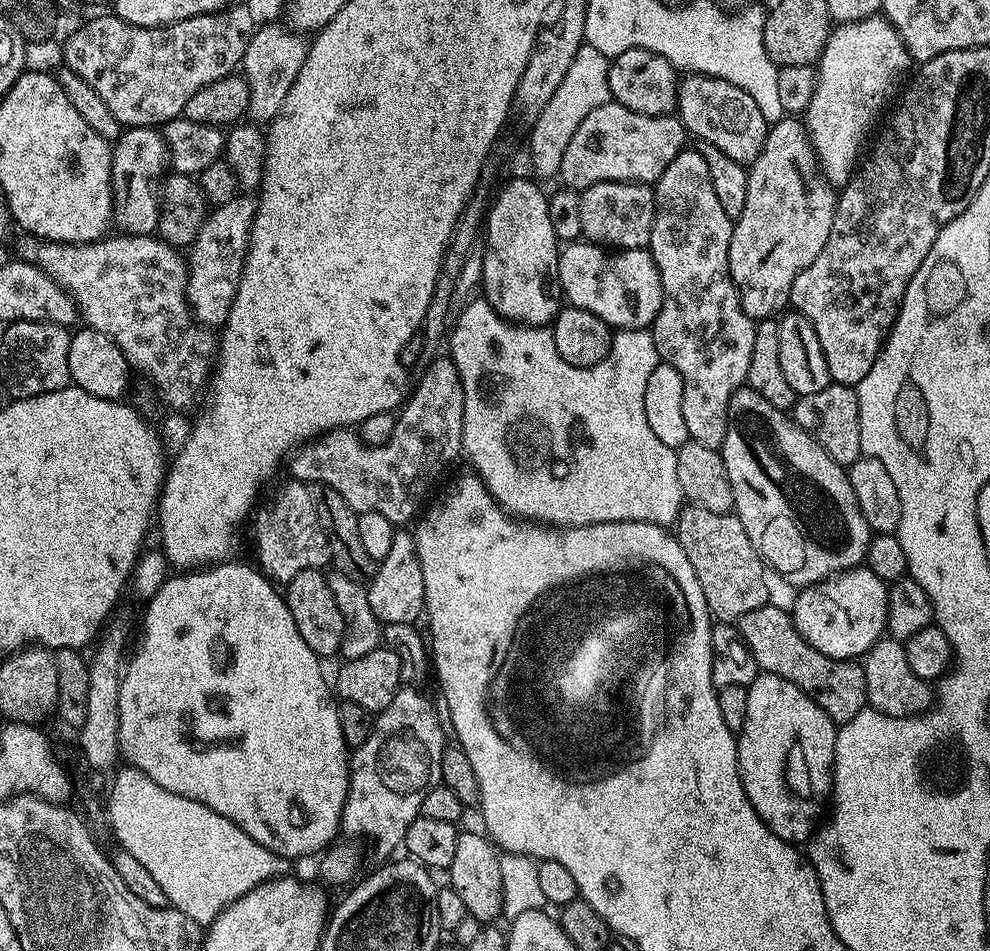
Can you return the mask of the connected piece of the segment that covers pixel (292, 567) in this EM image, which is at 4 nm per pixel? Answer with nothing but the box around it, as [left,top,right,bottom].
[251,478,332,582]

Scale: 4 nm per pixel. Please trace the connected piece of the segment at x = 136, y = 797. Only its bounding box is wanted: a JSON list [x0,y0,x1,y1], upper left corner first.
[106,766,289,926]

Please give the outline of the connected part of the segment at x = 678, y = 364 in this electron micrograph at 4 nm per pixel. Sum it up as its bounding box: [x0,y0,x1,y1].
[647,147,757,450]

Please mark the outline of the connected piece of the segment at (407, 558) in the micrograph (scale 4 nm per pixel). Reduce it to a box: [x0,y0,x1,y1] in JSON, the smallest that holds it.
[367,530,426,624]

